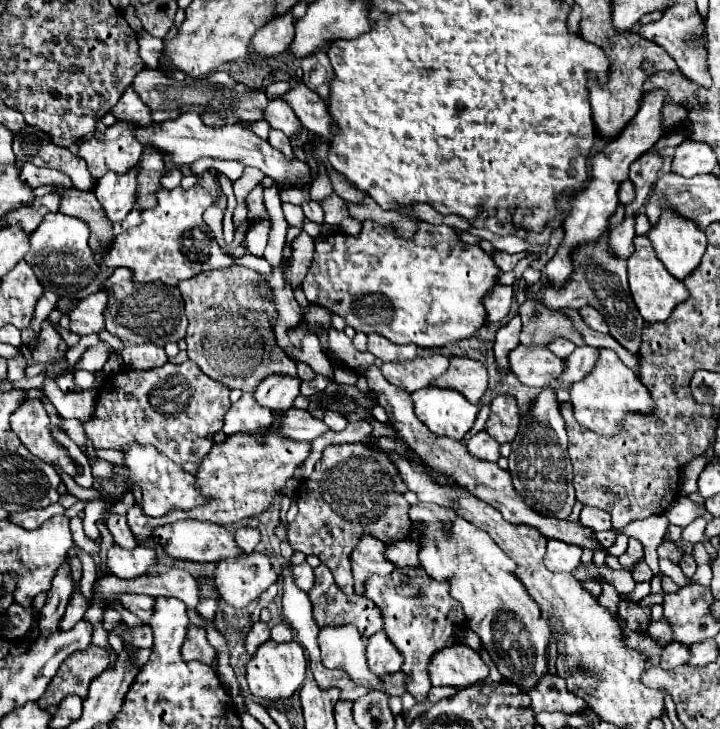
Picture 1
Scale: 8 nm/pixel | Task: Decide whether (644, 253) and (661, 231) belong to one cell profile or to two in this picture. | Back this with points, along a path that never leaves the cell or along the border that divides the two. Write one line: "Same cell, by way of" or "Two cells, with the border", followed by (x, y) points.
Two cells, with the border (647, 236), (653, 244), (653, 249), (657, 252), (657, 257), (669, 270), (669, 273), (673, 277), (677, 277), (678, 280), (683, 280)

